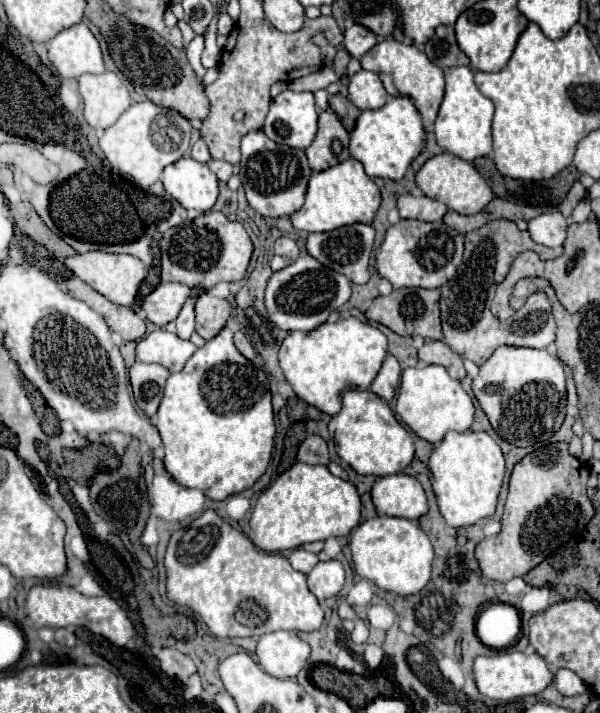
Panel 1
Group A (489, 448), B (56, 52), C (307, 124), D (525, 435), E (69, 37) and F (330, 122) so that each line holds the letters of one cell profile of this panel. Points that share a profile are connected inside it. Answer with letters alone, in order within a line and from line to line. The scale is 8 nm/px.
A
B E
C
D
F

